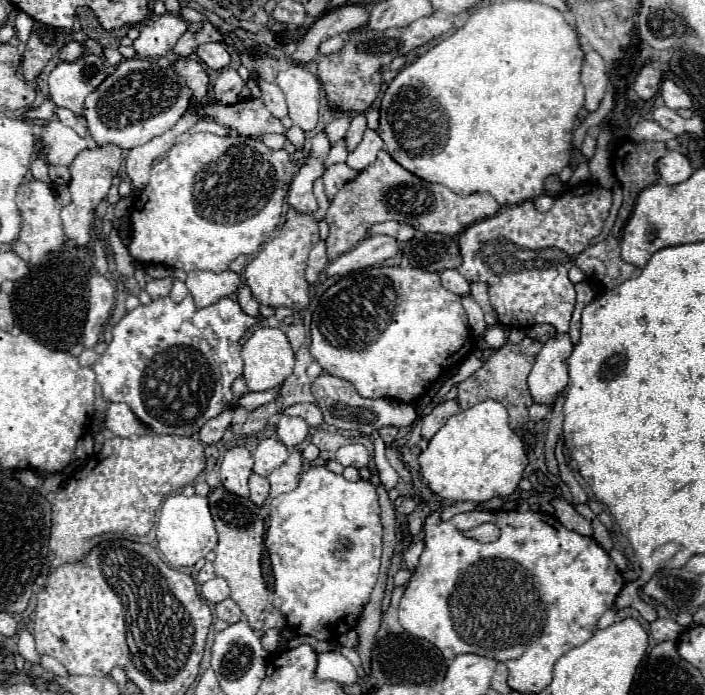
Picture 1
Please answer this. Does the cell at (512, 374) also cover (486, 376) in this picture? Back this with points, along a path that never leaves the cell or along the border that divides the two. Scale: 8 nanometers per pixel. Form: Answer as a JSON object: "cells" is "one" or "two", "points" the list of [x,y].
{"cells":"one","points":[[498,386]]}

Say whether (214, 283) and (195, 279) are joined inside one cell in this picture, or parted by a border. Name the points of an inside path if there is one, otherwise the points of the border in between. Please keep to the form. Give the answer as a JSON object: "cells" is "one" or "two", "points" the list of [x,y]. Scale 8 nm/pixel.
{"cells":"one","points":[[203,287]]}

